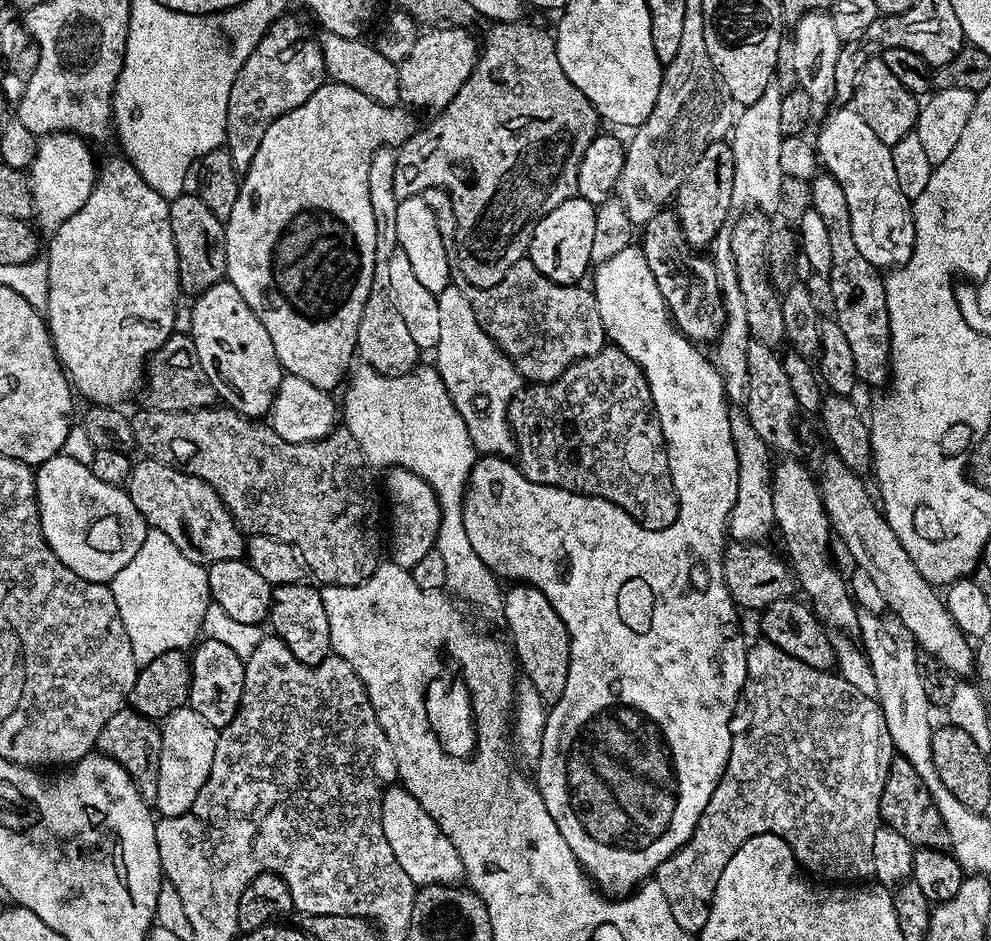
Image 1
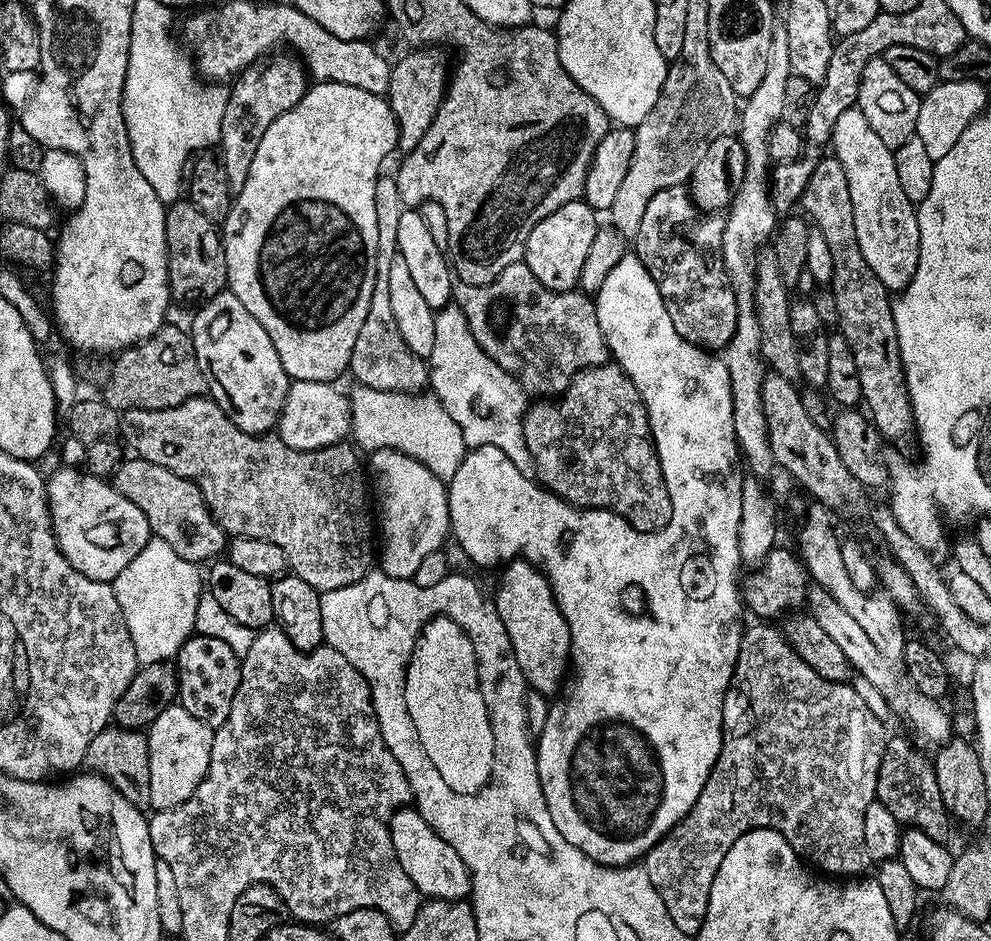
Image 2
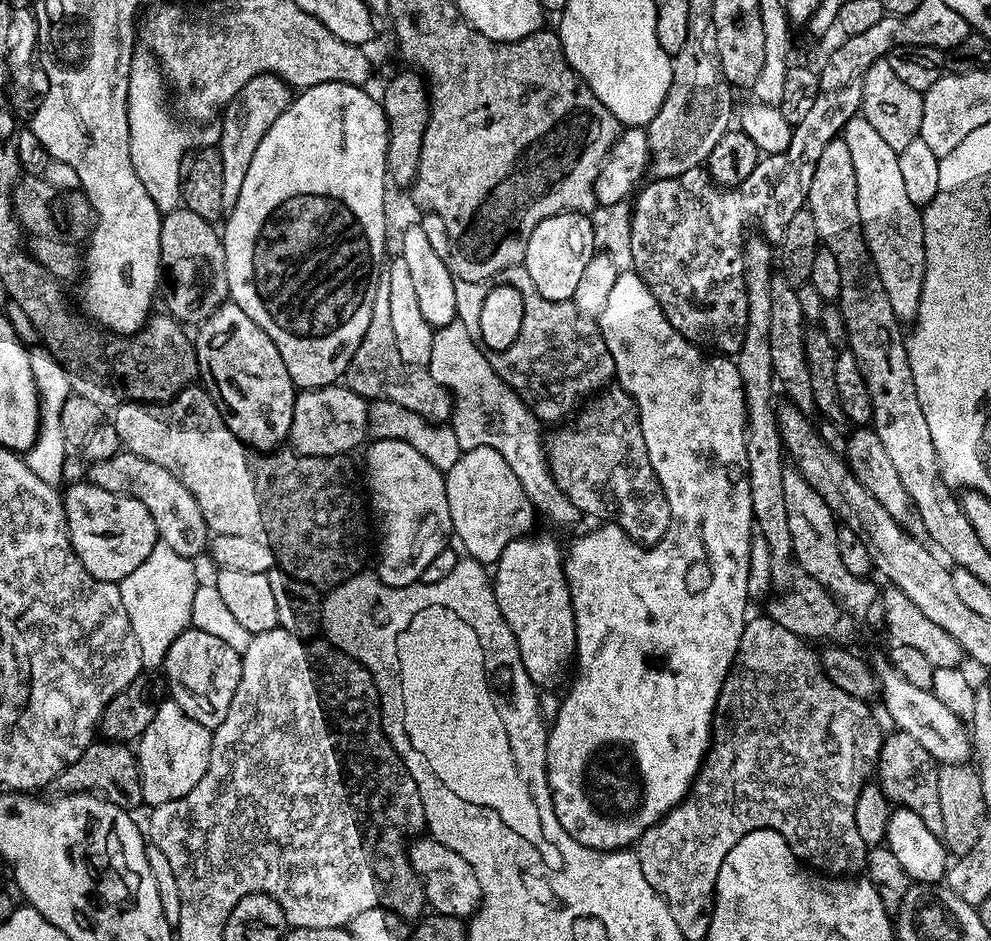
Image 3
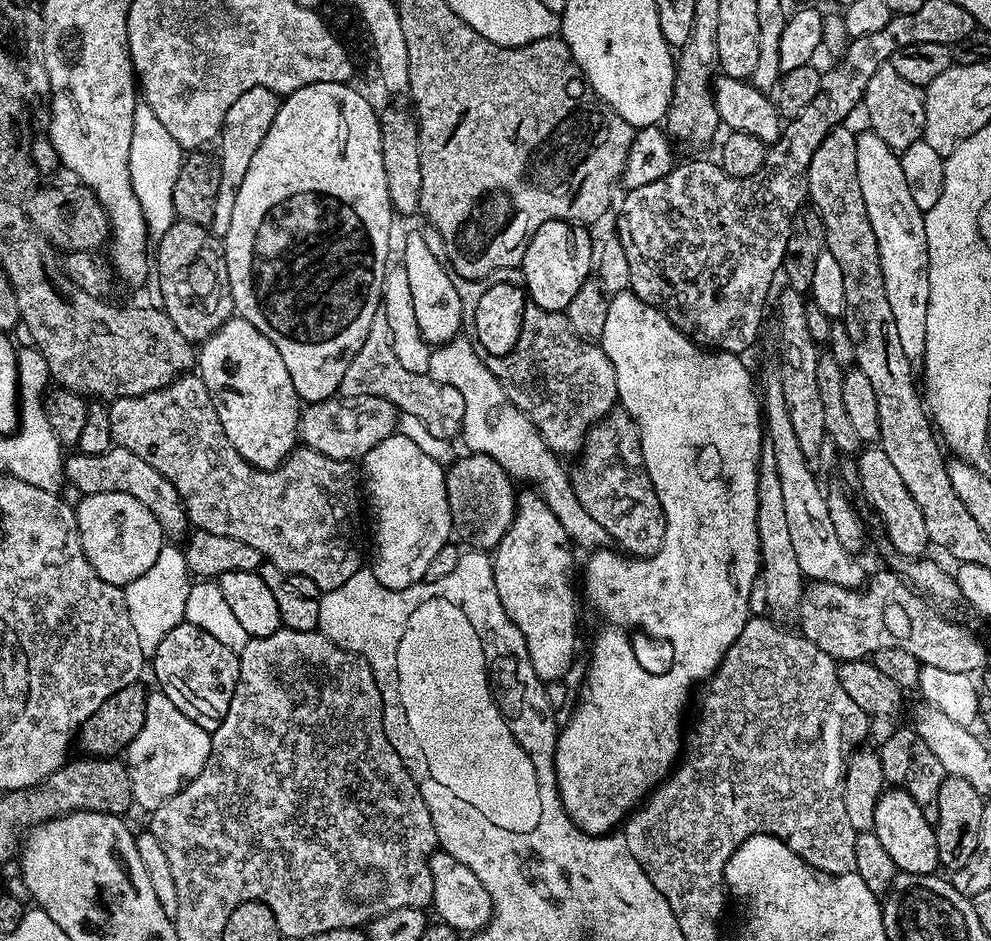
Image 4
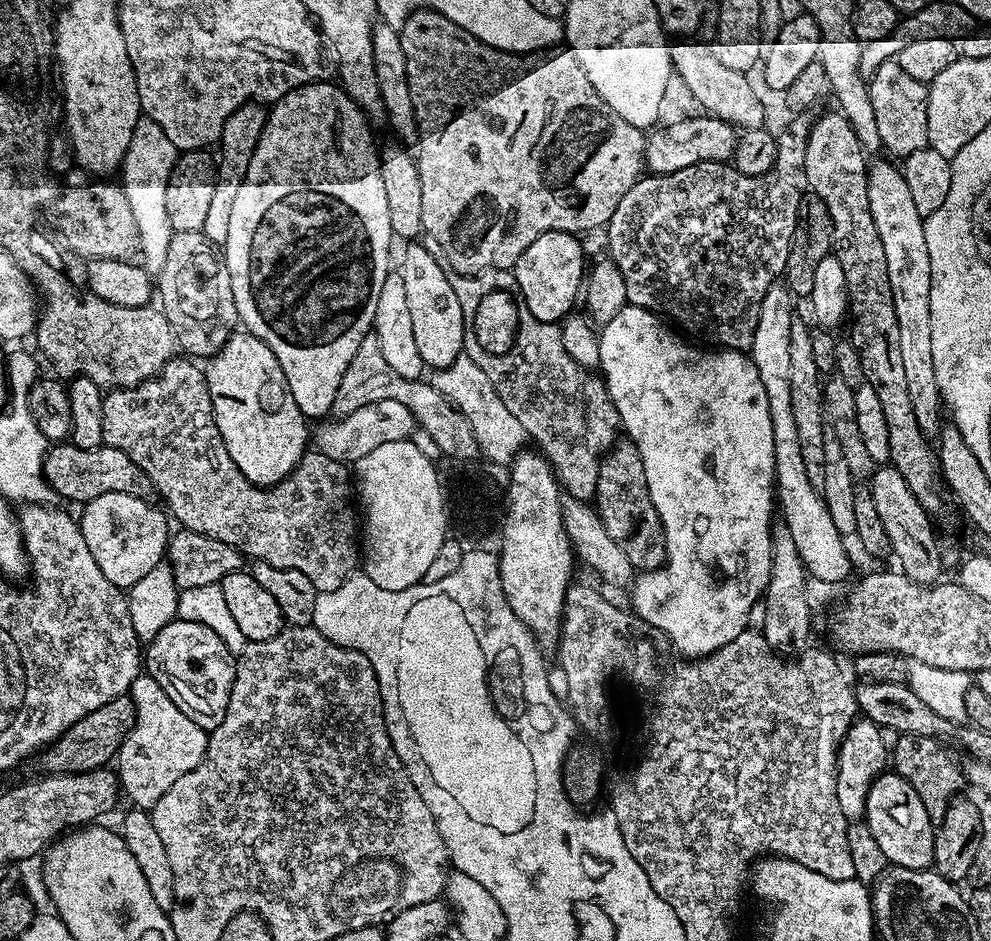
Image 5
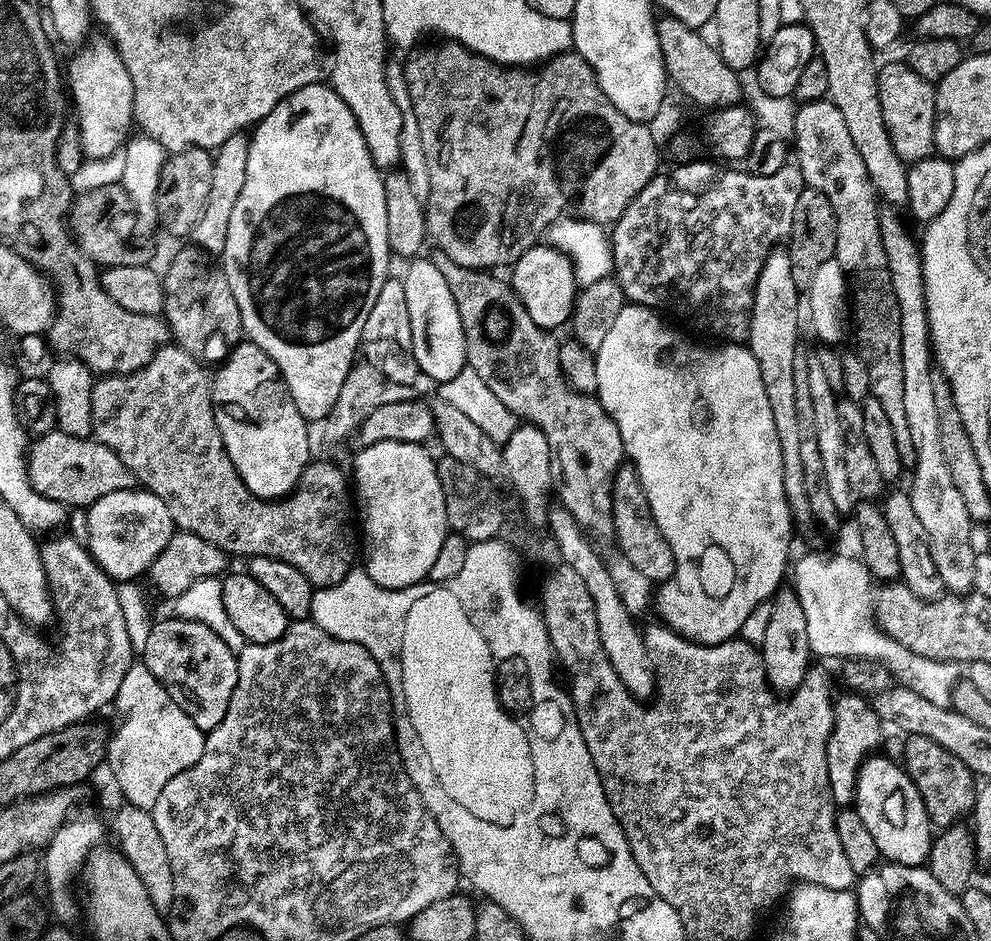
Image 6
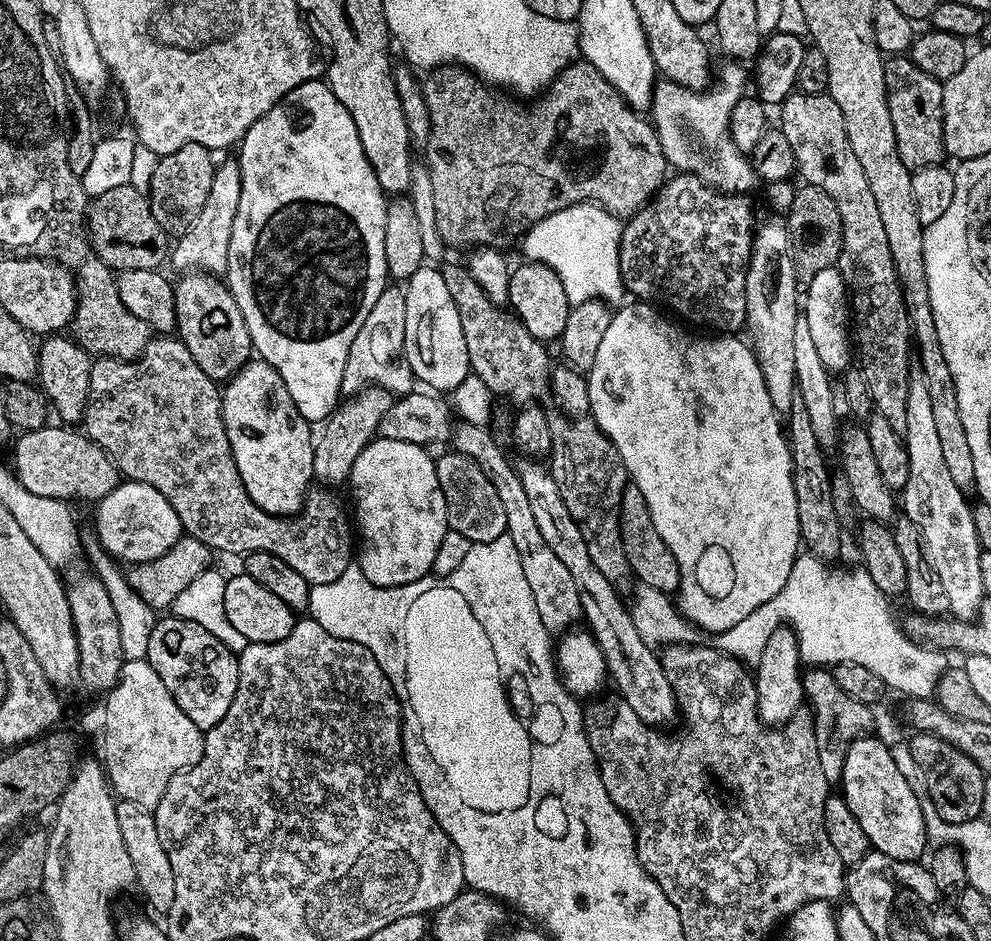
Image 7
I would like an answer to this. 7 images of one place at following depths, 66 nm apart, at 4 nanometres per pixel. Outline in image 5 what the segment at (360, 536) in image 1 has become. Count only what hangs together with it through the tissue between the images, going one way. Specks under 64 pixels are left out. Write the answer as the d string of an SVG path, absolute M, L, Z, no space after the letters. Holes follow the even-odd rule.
M174 358L170 362L166 362L166 366L158 375L151 376L136 388L113 388L104 396L102 402L102 438L104 444L107 447L117 448L130 454L130 458L137 466L142 466L146 478L150 478L155 495L157 497L160 495L168 503L169 509L167 508L167 511L175 523L176 520L180 523L181 529L206 534L210 538L218 538L218 542L226 542L230 546L234 546L245 557L251 558L253 561L261 560L262 562L270 562L270 566L278 566L286 570L299 570L300 573L306 574L306 578L310 578L310 582L314 582L317 593L338 590L338 586L342 586L342 582L346 582L348 577L357 571L358 561L362 556L362 544L358 539L358 508L354 503L354 480L350 475L349 465L343 460L330 458L319 450L308 450L305 451L304 457L300 459L294 471L282 482L271 484L269 488L252 484L246 478L246 474L242 474L242 470L238 470L238 466L234 466L234 458L230 458L230 454L222 442L222 434L218 434L208 386L204 383L204 368L201 365L196 365L199 363L193 362L191 359L180 359Z

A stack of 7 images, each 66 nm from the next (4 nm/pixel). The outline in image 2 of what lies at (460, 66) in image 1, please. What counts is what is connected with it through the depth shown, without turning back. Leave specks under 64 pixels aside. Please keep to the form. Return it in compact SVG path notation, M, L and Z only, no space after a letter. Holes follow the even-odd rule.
M435 47L416 48L392 64L390 86L386 97L390 110L398 126L398 148L401 153L407 154L422 142L426 130L434 122L444 100L444 94L450 83L450 64L444 61L444 56Z

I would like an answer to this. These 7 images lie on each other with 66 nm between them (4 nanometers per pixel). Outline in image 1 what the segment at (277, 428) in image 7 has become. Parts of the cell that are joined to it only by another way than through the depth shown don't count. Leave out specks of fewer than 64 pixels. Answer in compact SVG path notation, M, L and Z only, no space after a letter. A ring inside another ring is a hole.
M225 278L210 286L191 301L192 332L190 339L198 350L198 362L210 378L217 397L227 407L249 418L267 417L274 394L285 371L270 342L263 322L246 306L246 298Z

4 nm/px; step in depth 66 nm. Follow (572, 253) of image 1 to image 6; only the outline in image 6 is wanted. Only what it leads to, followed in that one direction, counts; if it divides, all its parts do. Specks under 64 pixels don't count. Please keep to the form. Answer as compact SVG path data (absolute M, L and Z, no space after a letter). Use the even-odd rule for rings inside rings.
M537 242L527 248L516 263L511 265L510 283L516 292L516 297L526 306L526 314L534 318L539 328L557 330L569 323L572 318L572 307L576 304L578 285L576 272L572 268L572 261L565 253L559 252L544 242Z

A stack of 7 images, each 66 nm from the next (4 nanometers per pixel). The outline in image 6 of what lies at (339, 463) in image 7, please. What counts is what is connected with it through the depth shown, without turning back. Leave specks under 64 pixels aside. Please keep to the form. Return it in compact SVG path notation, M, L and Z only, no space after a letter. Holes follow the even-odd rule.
M358 362L346 374L346 382L342 382L342 390L338 390L338 402L326 414L317 420L308 421L308 441L312 456L318 460L332 460L340 452L340 447L348 440L348 435L359 433L362 422L378 406L386 406L390 402L402 402L411 400L414 396L413 385L399 384L393 380L387 380L372 364Z

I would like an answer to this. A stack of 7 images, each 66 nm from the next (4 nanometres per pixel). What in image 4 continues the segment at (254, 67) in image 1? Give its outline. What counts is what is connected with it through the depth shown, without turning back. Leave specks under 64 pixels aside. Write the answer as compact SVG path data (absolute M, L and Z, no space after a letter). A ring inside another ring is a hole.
M254 86L231 104L230 110L226 110L218 137L220 181L218 198L214 201L214 218L210 225L212 231L221 238L230 230L230 218L234 218L234 202L238 202L242 178L246 178L246 170L250 170L250 162L254 154L258 154L258 146L262 146L262 138L266 138L266 130L270 130L279 109L280 100L277 93L262 86Z

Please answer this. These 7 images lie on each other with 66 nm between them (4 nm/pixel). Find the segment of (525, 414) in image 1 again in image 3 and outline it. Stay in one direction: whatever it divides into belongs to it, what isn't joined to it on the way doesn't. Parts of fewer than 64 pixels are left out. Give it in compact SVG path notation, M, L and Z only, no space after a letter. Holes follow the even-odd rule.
M619 386L605 387L571 419L549 432L546 451L552 477L581 514L616 524L631 540L645 546L657 544L668 533L672 521L668 493L656 477L648 453L650 441L642 434L636 400L631 394Z

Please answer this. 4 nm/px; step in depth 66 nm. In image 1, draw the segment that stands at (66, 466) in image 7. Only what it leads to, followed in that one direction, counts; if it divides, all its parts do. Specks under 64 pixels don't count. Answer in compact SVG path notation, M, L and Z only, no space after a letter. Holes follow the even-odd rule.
M140 458L133 463L126 491L149 529L157 528L166 534L190 561L207 566L214 562L238 560L245 555L245 533L228 513L228 507L217 492L197 476L157 460Z

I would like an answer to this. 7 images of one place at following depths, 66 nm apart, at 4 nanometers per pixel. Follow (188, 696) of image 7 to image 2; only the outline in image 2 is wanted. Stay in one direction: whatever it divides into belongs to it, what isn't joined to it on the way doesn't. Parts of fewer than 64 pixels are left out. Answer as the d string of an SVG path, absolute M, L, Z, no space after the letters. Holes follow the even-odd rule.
M193 634L181 646L174 657L176 677L178 678L178 702L194 718L206 722L214 730L226 722L230 714L230 706L234 702L234 694L240 685L241 657L221 642L218 638Z

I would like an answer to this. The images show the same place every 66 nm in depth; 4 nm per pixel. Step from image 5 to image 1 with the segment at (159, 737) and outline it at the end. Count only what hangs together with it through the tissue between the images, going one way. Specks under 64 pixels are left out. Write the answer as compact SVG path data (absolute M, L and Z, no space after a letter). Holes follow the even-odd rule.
M190 706L174 710L164 717L159 730L158 794L154 808L161 817L181 816L194 806L198 790L202 790L202 786L206 786L206 778L210 778L210 766L214 766L214 750L220 733Z

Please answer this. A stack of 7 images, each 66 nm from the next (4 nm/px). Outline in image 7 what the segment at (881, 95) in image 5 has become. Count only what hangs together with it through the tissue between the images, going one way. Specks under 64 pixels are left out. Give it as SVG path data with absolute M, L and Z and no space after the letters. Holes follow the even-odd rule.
M896 54L885 59L884 81L890 122L894 122L894 142L898 146L898 158L902 158L902 166L913 173L940 164L946 156L942 138L943 83L926 74L926 70L918 70L908 54Z

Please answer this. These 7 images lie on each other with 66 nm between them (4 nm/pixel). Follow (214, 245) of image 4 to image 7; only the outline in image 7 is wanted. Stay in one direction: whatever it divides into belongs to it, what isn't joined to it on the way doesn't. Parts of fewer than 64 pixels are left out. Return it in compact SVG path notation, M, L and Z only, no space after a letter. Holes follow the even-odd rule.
M189 272L175 281L174 302L176 303L176 332L178 338L190 350L194 362L206 370L206 374L217 382L227 382L241 368L253 359L252 339L246 330L246 322L242 318L242 310L238 310L238 302L234 302L232 291L219 275L207 272Z

